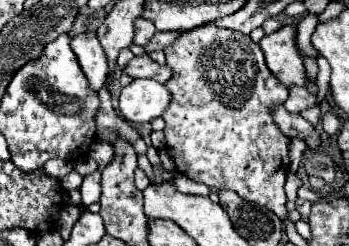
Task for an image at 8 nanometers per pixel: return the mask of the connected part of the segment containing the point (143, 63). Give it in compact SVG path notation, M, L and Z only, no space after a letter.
M134 56L130 62L128 62L128 68L122 70L124 74L128 74L130 78L154 78L158 82L166 82L172 72L170 68L164 64L156 64L150 56Z

